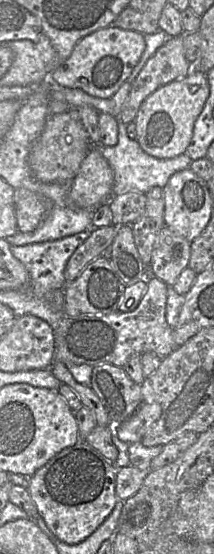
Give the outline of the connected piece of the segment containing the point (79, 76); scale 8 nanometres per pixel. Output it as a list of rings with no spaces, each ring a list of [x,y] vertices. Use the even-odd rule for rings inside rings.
[[[114,25],[100,28],[78,41],[70,56],[51,73],[50,80],[53,84],[80,89],[94,97],[111,98],[130,76],[145,48],[144,34],[140,32]]]

